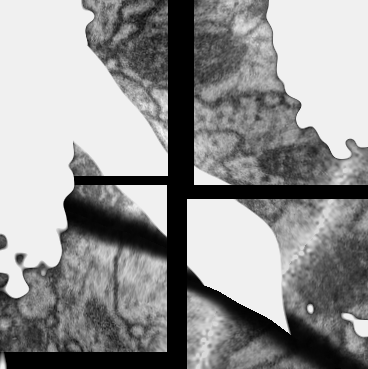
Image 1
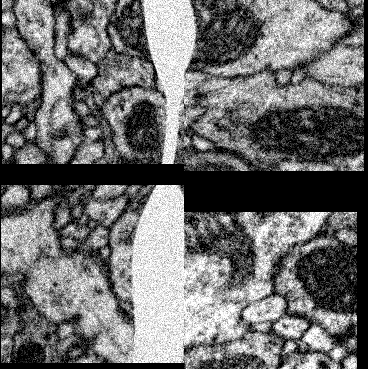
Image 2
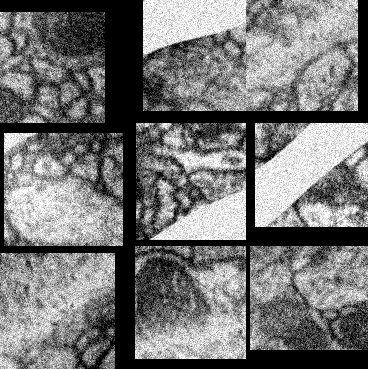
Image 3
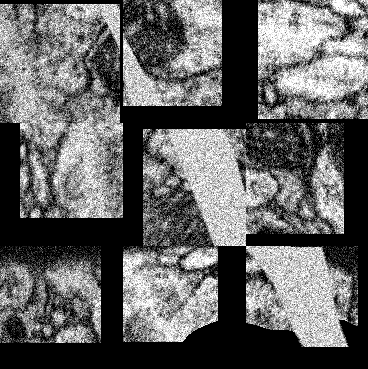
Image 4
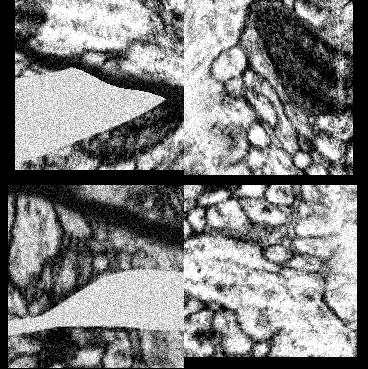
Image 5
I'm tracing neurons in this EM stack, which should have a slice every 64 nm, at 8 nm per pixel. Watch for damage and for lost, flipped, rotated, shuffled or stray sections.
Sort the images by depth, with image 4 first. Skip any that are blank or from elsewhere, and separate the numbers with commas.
4, 2, 5, 1, 3

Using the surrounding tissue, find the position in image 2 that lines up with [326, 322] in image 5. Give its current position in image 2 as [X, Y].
[122, 317]

